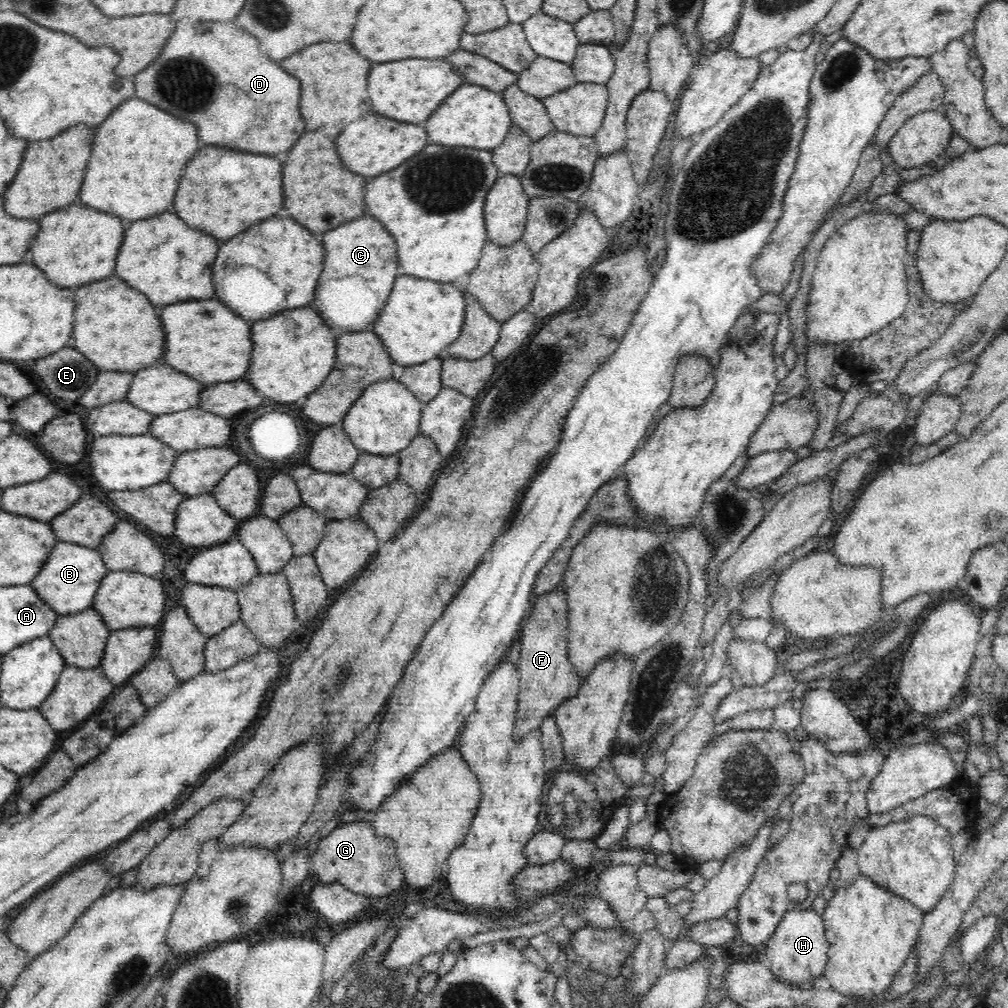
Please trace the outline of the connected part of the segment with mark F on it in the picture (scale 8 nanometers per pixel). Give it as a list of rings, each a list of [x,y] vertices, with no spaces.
[[[556,589],[538,597],[538,600],[532,601],[527,624],[520,628],[518,635],[518,640],[521,643],[520,663],[518,664],[521,677],[519,680],[518,710],[515,727],[513,728],[513,737],[516,742],[520,742],[524,736],[528,736],[530,730],[540,728],[542,720],[546,716],[555,714],[555,711],[562,705],[562,701],[575,698],[581,688],[581,678],[573,669],[569,659],[569,648],[567,645],[569,623],[566,592]]]

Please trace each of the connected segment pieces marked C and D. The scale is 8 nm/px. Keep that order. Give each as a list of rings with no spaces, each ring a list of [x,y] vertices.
[[[362,216],[356,218],[356,222],[346,222],[346,226],[326,232],[322,244],[326,248],[326,270],[318,280],[316,300],[312,300],[310,306],[336,333],[370,330],[386,306],[394,280],[401,273],[396,240],[378,220]]]
[[[181,20],[176,21],[174,34],[170,34],[158,58],[150,62],[150,66],[146,66],[145,70],[132,77],[132,80],[137,98],[154,104],[157,108],[166,110],[178,118],[194,122],[198,127],[200,140],[204,144],[230,146],[230,148],[246,150],[250,154],[280,154],[280,152],[288,152],[292,142],[298,142],[298,138],[306,132],[306,124],[300,114],[302,88],[298,78],[290,76],[280,66],[276,66],[274,61],[260,50],[258,39],[236,26],[232,20],[198,22],[194,25]]]

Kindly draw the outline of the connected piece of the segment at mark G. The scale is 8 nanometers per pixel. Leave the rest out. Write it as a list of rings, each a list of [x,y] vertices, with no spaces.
[[[368,818],[336,826],[326,838],[320,841],[310,859],[311,870],[318,874],[319,882],[324,884],[339,882],[356,894],[372,898],[388,896],[390,892],[398,890],[406,883],[394,843],[390,839],[379,838],[374,833],[371,822]]]

